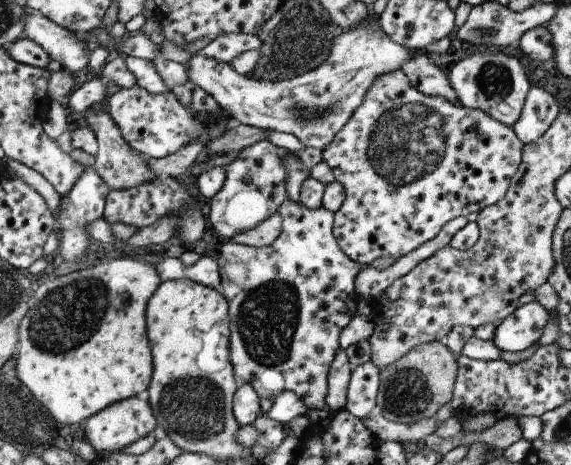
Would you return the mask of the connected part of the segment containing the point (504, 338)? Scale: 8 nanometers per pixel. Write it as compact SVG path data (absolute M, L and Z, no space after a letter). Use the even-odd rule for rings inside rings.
M537 299L519 306L497 326L495 345L513 353L529 349L541 339L551 314Z

